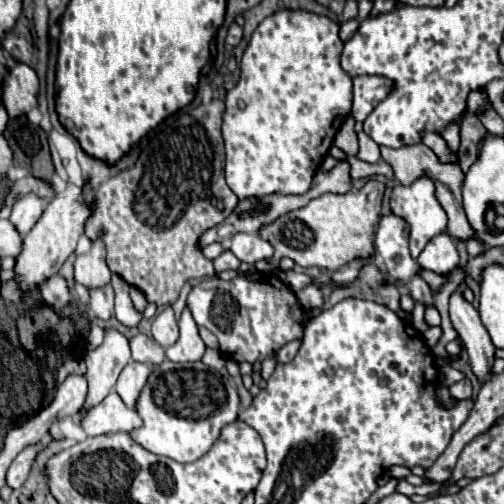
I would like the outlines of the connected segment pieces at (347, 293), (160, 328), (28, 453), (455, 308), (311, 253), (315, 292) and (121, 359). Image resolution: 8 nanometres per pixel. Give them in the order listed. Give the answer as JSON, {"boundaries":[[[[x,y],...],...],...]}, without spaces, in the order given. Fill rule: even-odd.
{"boundaries":[[[[368,263],[368,265],[362,267],[360,277],[354,283],[350,283],[350,287],[346,287],[346,289],[334,289],[330,293],[328,303],[324,303],[324,307],[332,307],[332,305],[336,305],[336,303],[340,303],[342,299],[348,299],[348,297],[370,299],[370,301],[382,303],[382,305],[390,307],[394,313],[398,313],[400,319],[404,319],[408,323],[412,321],[412,315],[400,309],[398,287],[392,285],[392,283],[386,283],[372,263]]],[[[166,307],[164,311],[160,311],[154,317],[152,323],[152,337],[162,345],[162,347],[170,347],[178,341],[178,321],[172,313],[172,307]]],[[[38,441],[36,445],[28,445],[28,447],[22,449],[22,451],[18,453],[18,457],[12,461],[12,465],[10,465],[10,469],[8,469],[8,475],[6,475],[6,481],[8,481],[8,485],[10,485],[12,489],[18,489],[18,487],[24,485],[24,481],[26,481],[28,475],[30,475],[30,469],[32,469],[32,465],[34,465],[36,455],[40,453],[40,449],[44,449],[44,445],[46,445],[46,443],[42,443],[42,441]]],[[[456,291],[450,297],[450,321],[458,333],[458,337],[464,343],[464,349],[468,351],[472,373],[480,383],[490,381],[494,377],[492,363],[494,363],[494,351],[496,347],[490,341],[488,331],[484,329],[478,311],[462,297],[460,291]]],[[[370,181],[364,189],[360,191],[348,191],[344,195],[334,195],[334,193],[326,193],[318,199],[312,199],[306,207],[298,209],[298,211],[292,211],[292,213],[286,213],[284,217],[276,219],[272,225],[264,227],[260,233],[262,237],[276,249],[274,257],[270,261],[260,261],[256,263],[256,267],[260,271],[276,265],[282,257],[290,257],[294,259],[300,267],[318,267],[318,269],[328,269],[328,271],[336,271],[338,267],[354,261],[354,259],[370,259],[374,255],[374,221],[372,221],[372,207],[368,205],[370,203],[370,195],[374,193],[374,197],[382,197],[382,191],[384,191],[384,185],[378,183],[378,181]]],[[[314,283],[308,285],[308,287],[304,287],[302,291],[298,291],[296,297],[298,297],[298,301],[300,301],[300,305],[302,305],[304,309],[318,309],[318,307],[322,307],[322,303],[324,303],[320,287],[314,285]]],[[[108,329],[104,333],[104,343],[94,351],[86,355],[86,379],[88,379],[88,395],[82,405],[82,409],[72,415],[74,423],[82,423],[84,411],[92,409],[92,405],[100,405],[104,397],[114,389],[120,371],[124,365],[132,361],[128,339],[120,335],[116,329]]]]}

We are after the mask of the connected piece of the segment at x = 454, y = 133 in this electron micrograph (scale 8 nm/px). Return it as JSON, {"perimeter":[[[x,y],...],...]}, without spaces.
{"perimeter":[[[452,123],[452,125],[448,125],[448,127],[446,127],[446,131],[442,131],[440,135],[444,137],[444,141],[446,141],[448,149],[450,149],[452,153],[456,153],[456,151],[458,151],[458,145],[460,145],[460,135],[458,135],[458,123]]]}

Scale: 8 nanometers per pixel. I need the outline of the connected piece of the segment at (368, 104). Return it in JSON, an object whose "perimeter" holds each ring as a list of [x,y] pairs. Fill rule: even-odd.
{"perimeter":[[[356,77],[354,79],[354,97],[352,97],[352,117],[364,121],[370,111],[390,93],[392,81],[386,77]]]}

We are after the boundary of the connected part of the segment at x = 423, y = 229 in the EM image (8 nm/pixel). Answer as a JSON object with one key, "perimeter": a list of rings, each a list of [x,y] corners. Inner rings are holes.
{"perimeter":[[[428,177],[410,187],[396,185],[390,197],[392,213],[410,223],[410,253],[416,259],[428,241],[446,231],[446,213],[434,197],[434,183]]]}

